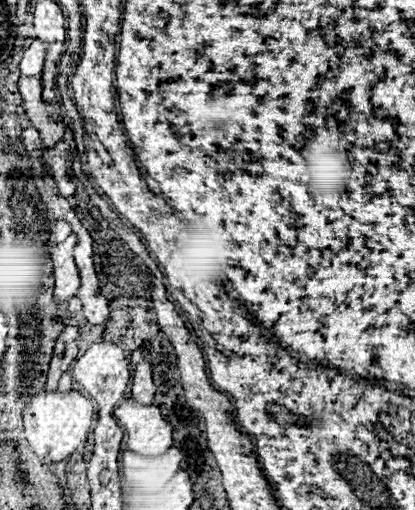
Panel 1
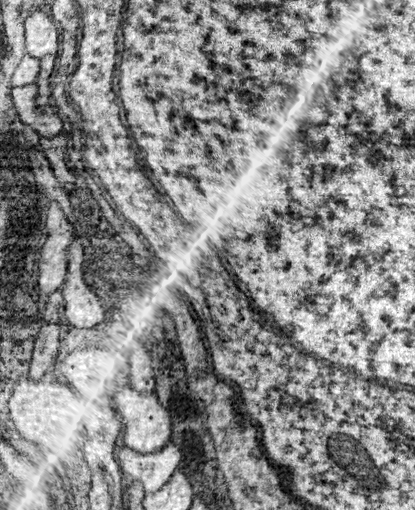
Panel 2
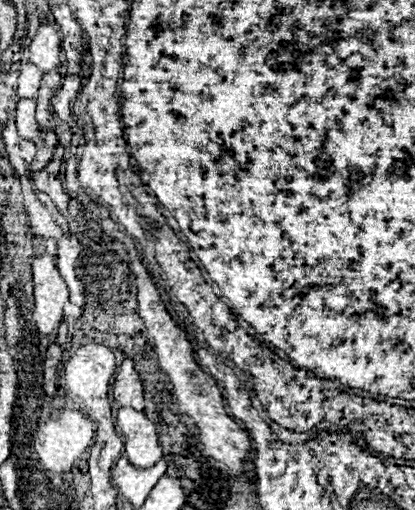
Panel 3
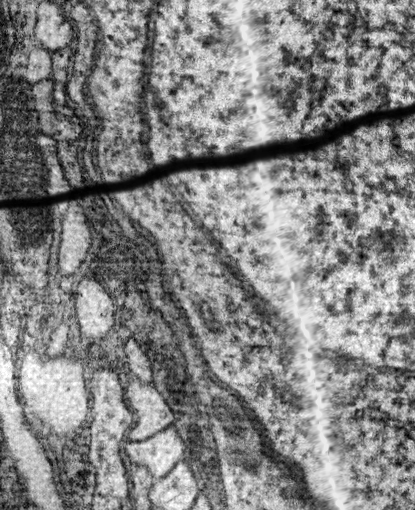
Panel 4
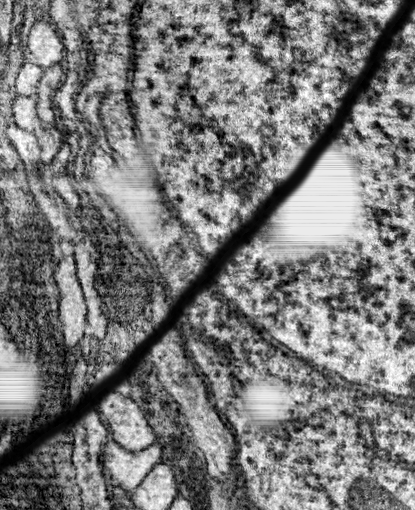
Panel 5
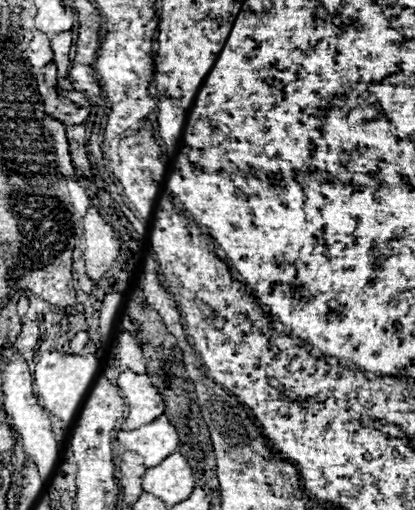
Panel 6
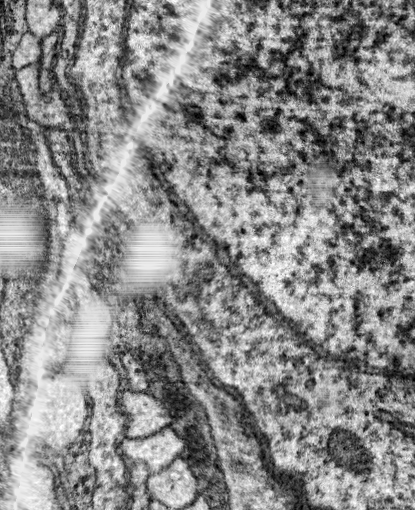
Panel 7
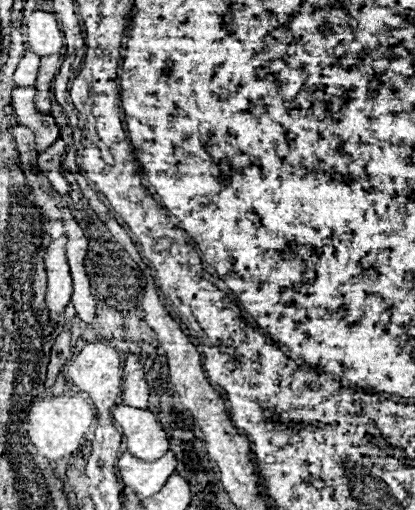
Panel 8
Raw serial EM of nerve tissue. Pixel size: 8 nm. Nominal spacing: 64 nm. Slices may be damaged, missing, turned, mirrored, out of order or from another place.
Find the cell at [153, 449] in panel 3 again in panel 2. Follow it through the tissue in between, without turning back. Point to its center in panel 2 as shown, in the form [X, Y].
[146, 424]

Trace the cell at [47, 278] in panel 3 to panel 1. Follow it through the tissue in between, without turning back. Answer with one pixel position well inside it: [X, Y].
[68, 277]

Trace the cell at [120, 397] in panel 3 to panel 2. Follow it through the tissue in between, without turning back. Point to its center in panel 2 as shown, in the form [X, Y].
[142, 377]

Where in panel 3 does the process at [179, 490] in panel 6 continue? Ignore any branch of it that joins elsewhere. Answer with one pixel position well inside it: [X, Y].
[164, 502]

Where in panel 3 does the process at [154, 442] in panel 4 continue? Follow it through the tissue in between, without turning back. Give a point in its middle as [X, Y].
[135, 484]

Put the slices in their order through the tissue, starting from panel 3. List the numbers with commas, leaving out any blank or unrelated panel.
3, 5, 8, 1, 2, 7, 4, 6

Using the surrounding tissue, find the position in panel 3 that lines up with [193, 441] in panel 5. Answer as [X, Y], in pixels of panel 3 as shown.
[210, 451]

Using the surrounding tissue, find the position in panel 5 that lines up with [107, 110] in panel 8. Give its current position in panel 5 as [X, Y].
[120, 120]

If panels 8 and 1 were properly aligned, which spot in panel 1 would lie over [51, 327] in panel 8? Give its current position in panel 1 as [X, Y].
[54, 327]

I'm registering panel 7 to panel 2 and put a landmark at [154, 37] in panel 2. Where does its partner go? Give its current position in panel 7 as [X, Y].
[155, 42]

